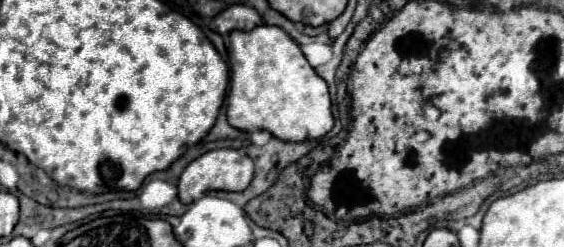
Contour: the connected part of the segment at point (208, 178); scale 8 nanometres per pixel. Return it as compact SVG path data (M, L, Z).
M231 148L223 150L211 150L193 160L181 174L177 190L179 190L179 200L183 204L191 204L197 198L201 198L205 192L211 190L229 190L229 192L241 192L249 186L253 180L253 160L247 154L241 154Z

